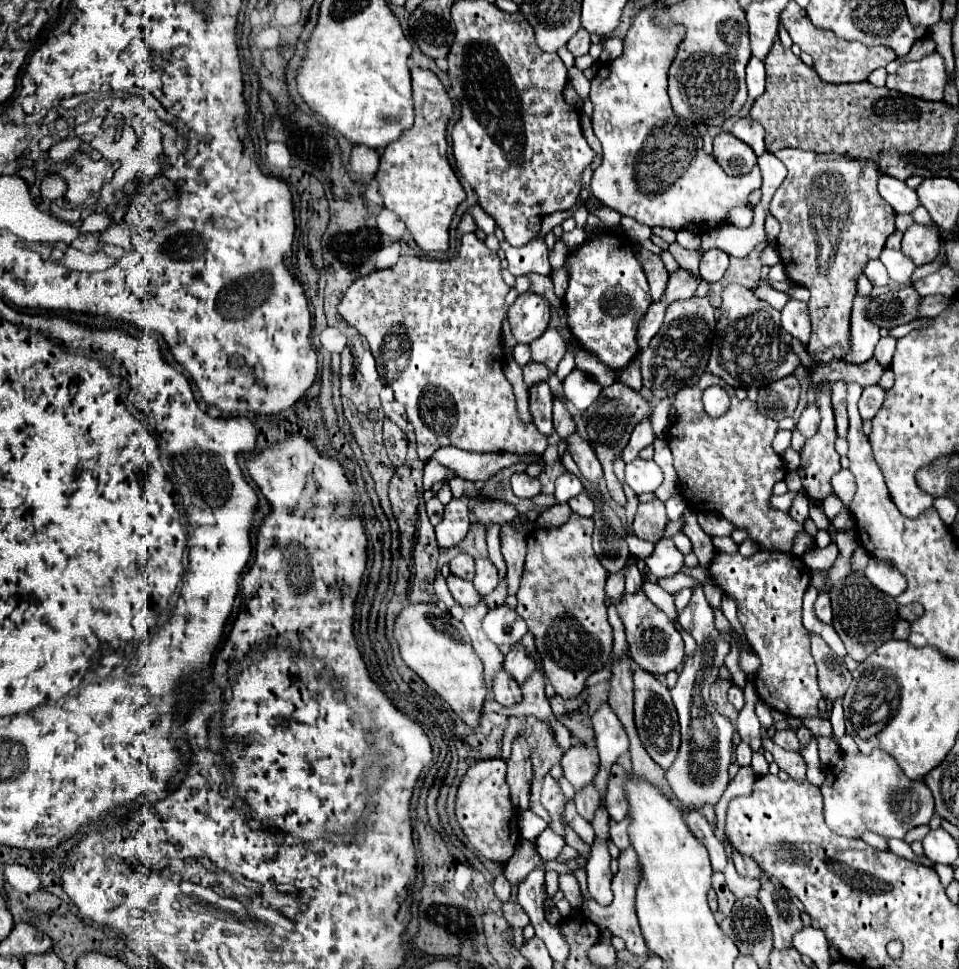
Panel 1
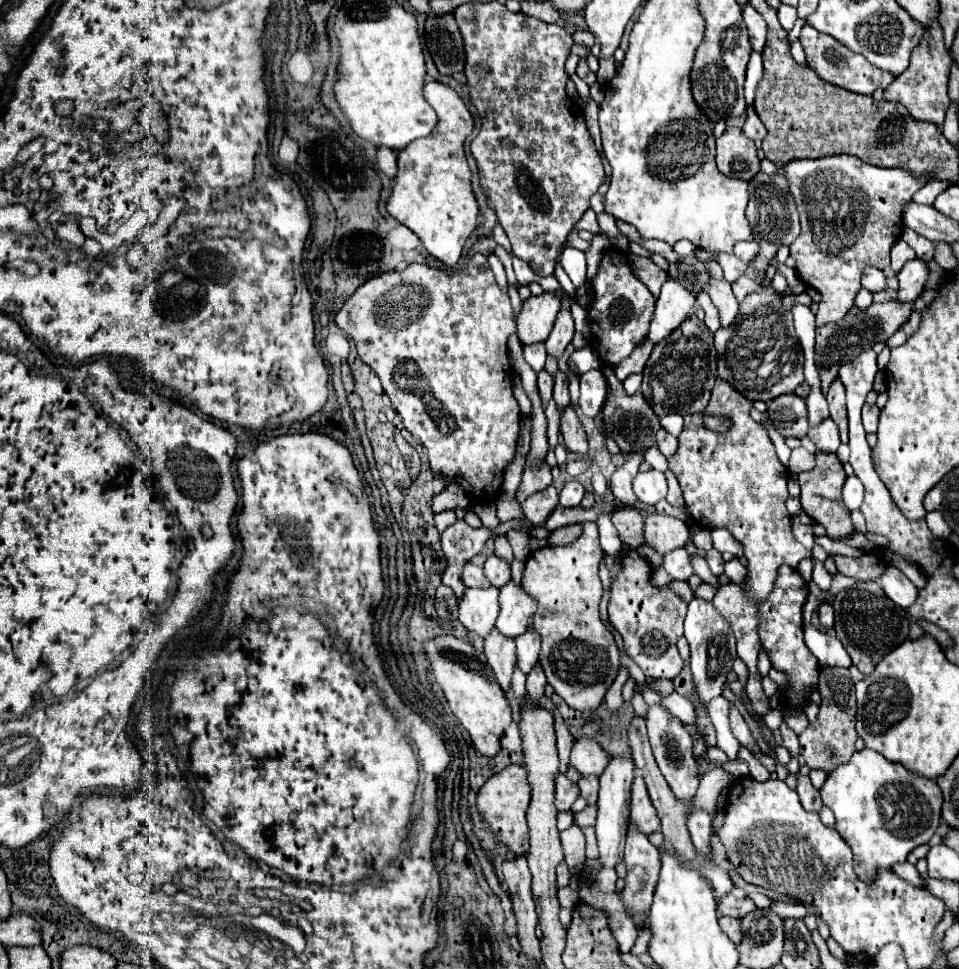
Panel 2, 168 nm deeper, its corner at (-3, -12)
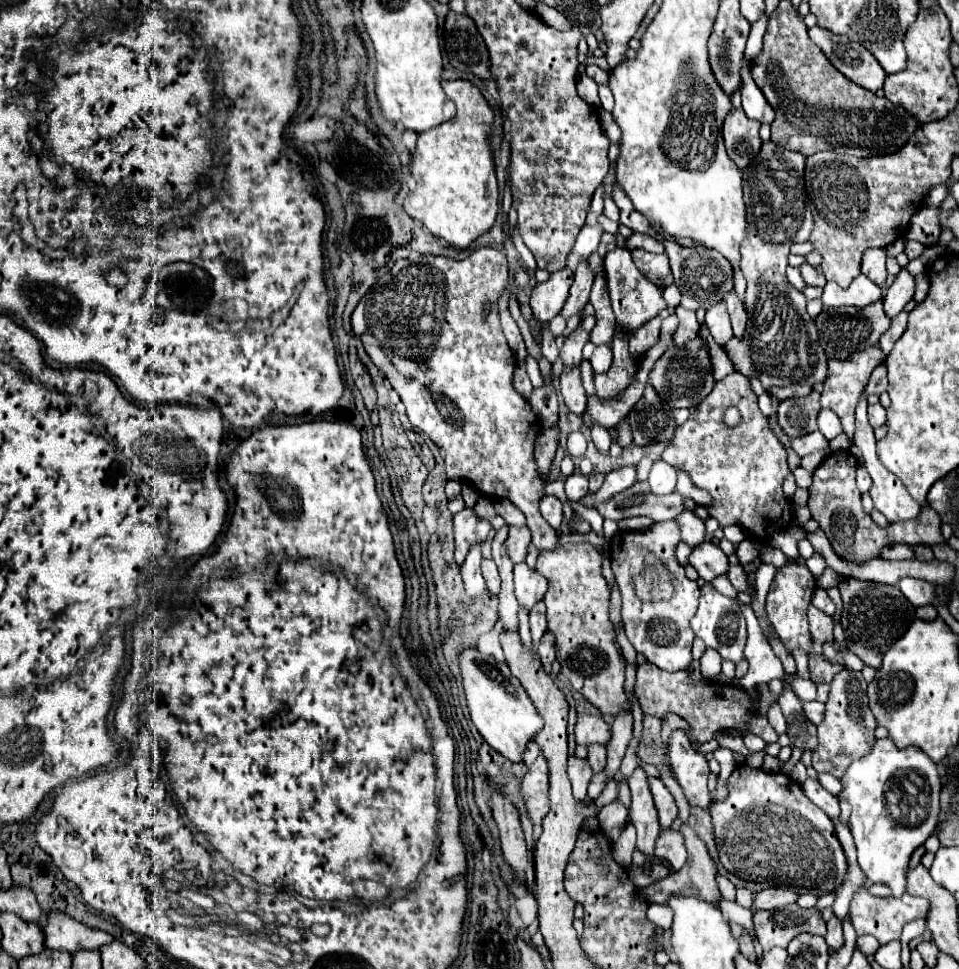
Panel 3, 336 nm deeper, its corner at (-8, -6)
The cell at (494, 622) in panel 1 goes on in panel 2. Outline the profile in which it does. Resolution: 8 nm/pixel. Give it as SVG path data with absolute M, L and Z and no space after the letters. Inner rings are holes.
M511 581L501 589L499 601L501 601L501 613L495 623L495 629L511 639L523 635L523 631L527 631L529 627L531 615L537 609L537 603Z

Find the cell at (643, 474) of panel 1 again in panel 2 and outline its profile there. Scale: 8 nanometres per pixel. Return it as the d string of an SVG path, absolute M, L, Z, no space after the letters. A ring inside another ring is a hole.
M649 469L647 473L637 473L637 477L633 479L633 491L641 503L655 505L667 495L665 475L655 469Z

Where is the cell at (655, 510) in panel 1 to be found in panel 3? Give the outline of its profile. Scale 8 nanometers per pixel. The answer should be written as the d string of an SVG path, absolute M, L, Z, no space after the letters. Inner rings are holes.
M684 511L676 517L678 525L680 525L680 533L682 533L682 541L688 543L690 547L696 547L704 541L706 537L706 525L700 517L696 517L692 511Z

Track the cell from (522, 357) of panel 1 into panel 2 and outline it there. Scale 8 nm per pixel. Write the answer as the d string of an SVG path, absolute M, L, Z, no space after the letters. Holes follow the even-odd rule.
M537 343L537 345L531 345L531 347L525 347L525 349L523 349L523 355L525 355L525 361L533 367L535 373L539 373L539 371L545 367L547 353L545 353L545 345L543 345L543 343Z

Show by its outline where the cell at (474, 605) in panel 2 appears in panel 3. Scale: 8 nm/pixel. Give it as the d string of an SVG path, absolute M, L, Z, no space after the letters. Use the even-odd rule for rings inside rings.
M472 545L472 549L466 555L466 561L462 565L462 579L466 585L466 591L470 597L478 597L486 593L486 581L480 571L480 561L482 561L482 549L480 545Z

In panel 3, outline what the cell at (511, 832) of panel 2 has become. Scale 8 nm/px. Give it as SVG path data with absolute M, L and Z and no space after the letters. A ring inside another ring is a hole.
M542 755L534 761L532 769L522 779L522 795L524 795L524 801L526 801L528 815L532 817L532 821L536 825L540 825L542 819L546 817L548 809L550 809L550 801L548 801L548 763L544 761Z

